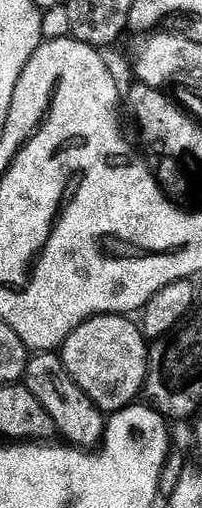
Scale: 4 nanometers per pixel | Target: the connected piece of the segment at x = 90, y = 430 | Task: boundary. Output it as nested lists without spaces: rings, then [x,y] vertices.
[[[41,351],[30,360],[27,384],[43,407],[47,407],[56,432],[65,436],[62,438],[77,447],[97,447],[102,444],[107,432],[107,417],[101,414],[102,406],[73,378],[65,360],[56,352]]]

